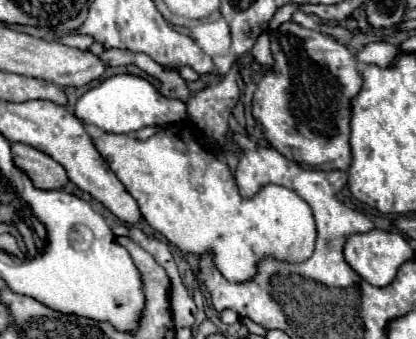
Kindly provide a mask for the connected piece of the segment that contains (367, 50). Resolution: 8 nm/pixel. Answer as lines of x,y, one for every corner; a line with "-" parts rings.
376,42
368,44
362,50
356,52
356,62
358,64
376,64
376,66
390,66
392,60
400,54
400,50
392,44
386,42

